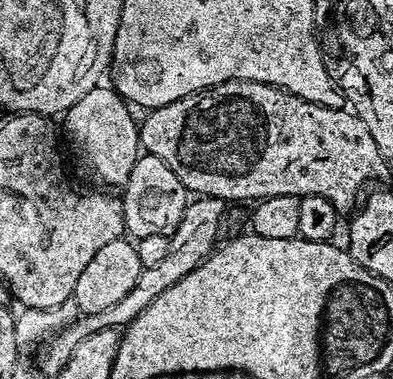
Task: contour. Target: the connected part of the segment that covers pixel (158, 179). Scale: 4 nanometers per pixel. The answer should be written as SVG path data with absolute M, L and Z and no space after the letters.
M144 154L136 159L134 172L130 172L130 180L122 188L124 203L124 228L133 239L139 240L146 236L166 234L171 236L178 228L184 215L184 208L190 201L189 191L184 189L182 180L158 160L158 156Z

